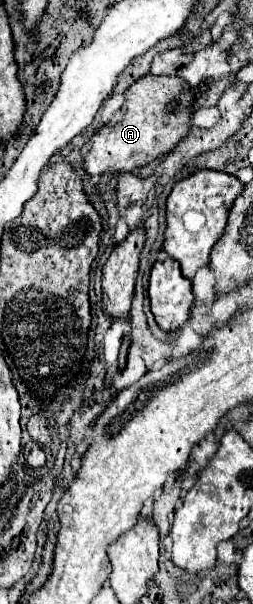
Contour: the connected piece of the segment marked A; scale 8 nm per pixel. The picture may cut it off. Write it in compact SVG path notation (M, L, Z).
M145 75L127 87L121 111L115 113L109 125L101 127L91 137L91 149L83 159L83 169L89 175L103 175L107 171L131 173L135 167L141 169L159 155L173 151L189 133L189 113L193 111L193 105L181 105L181 113L165 113L165 105L169 105L173 97L181 97L185 89L189 89L187 81L169 75Z

